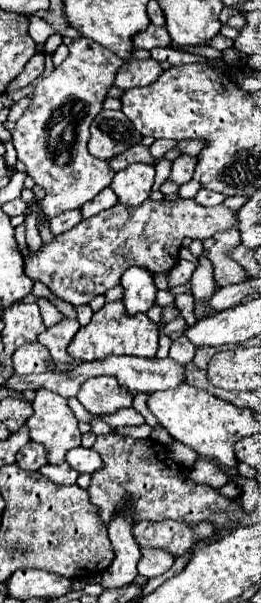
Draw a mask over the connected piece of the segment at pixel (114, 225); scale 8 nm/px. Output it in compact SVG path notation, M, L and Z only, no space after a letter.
M146 199L138 207L118 203L92 219L80 221L76 227L72 227L72 231L54 237L52 243L44 243L40 253L32 253L30 261L26 259L24 271L30 275L30 279L42 281L62 301L76 307L90 303L92 297L116 287L126 267L140 265L150 269L154 275L172 269L178 259L176 251L180 251L184 237L204 241L232 227L238 227L238 215L224 205L202 207L194 199Z

